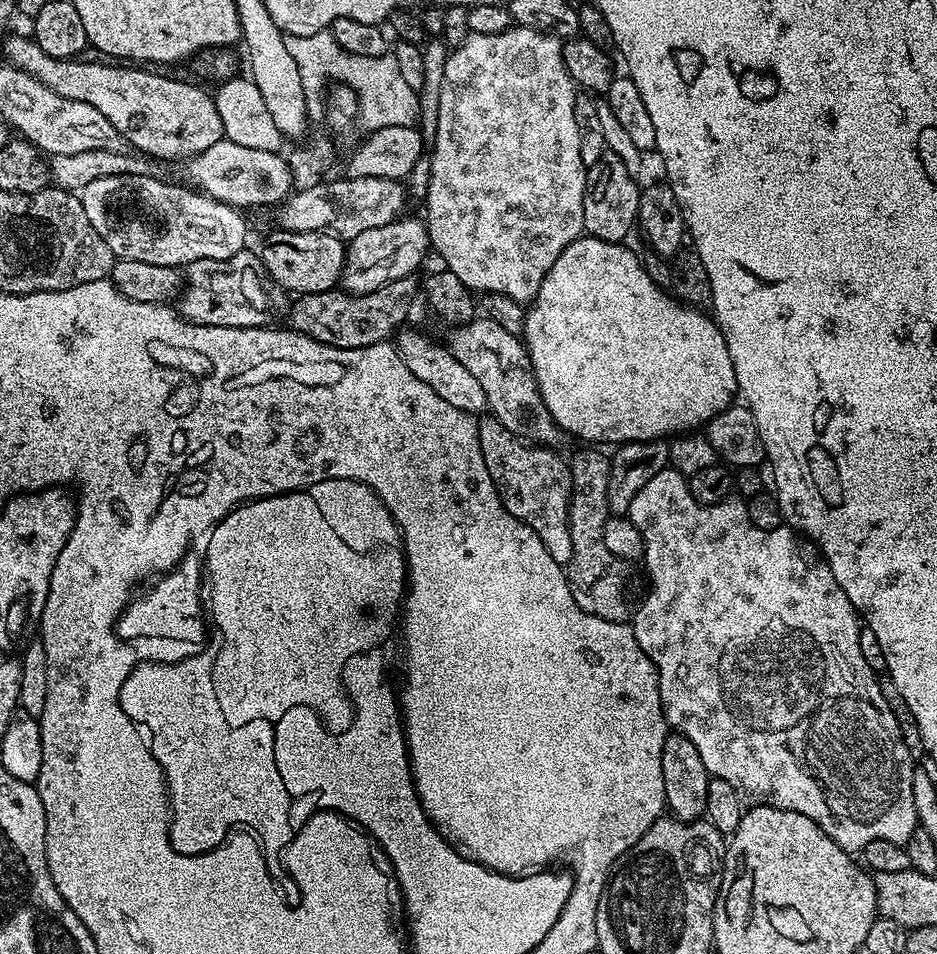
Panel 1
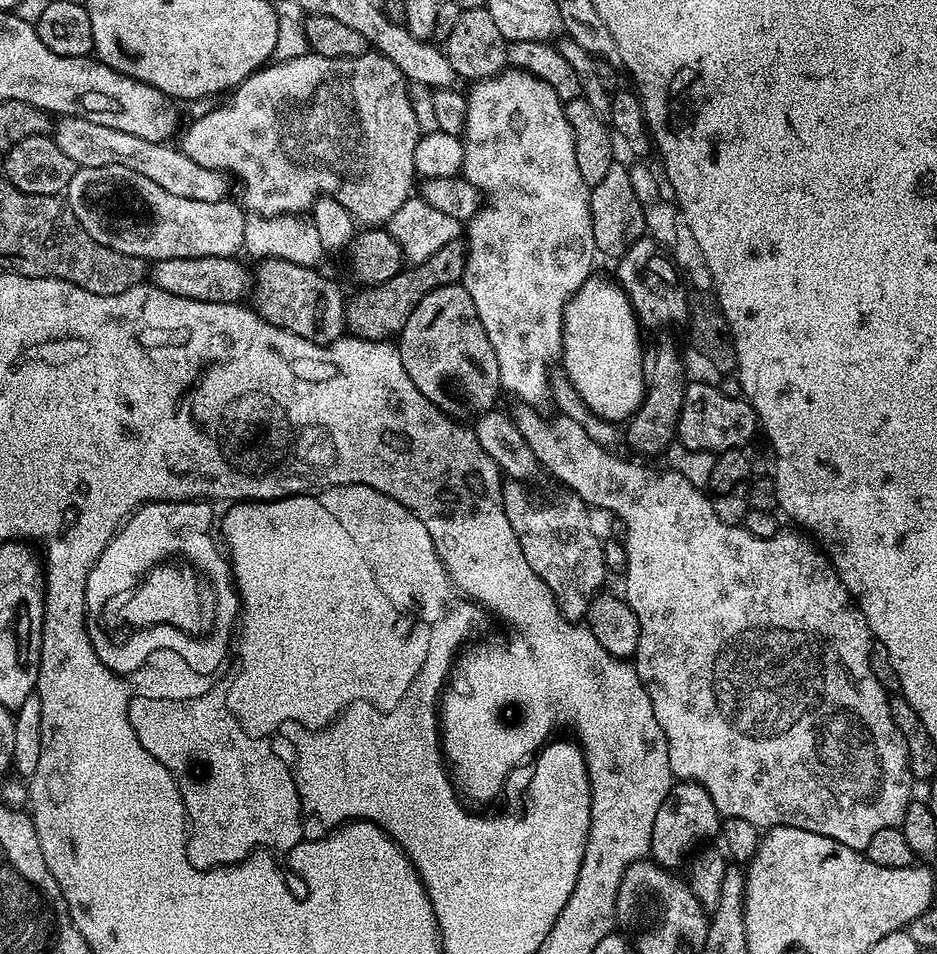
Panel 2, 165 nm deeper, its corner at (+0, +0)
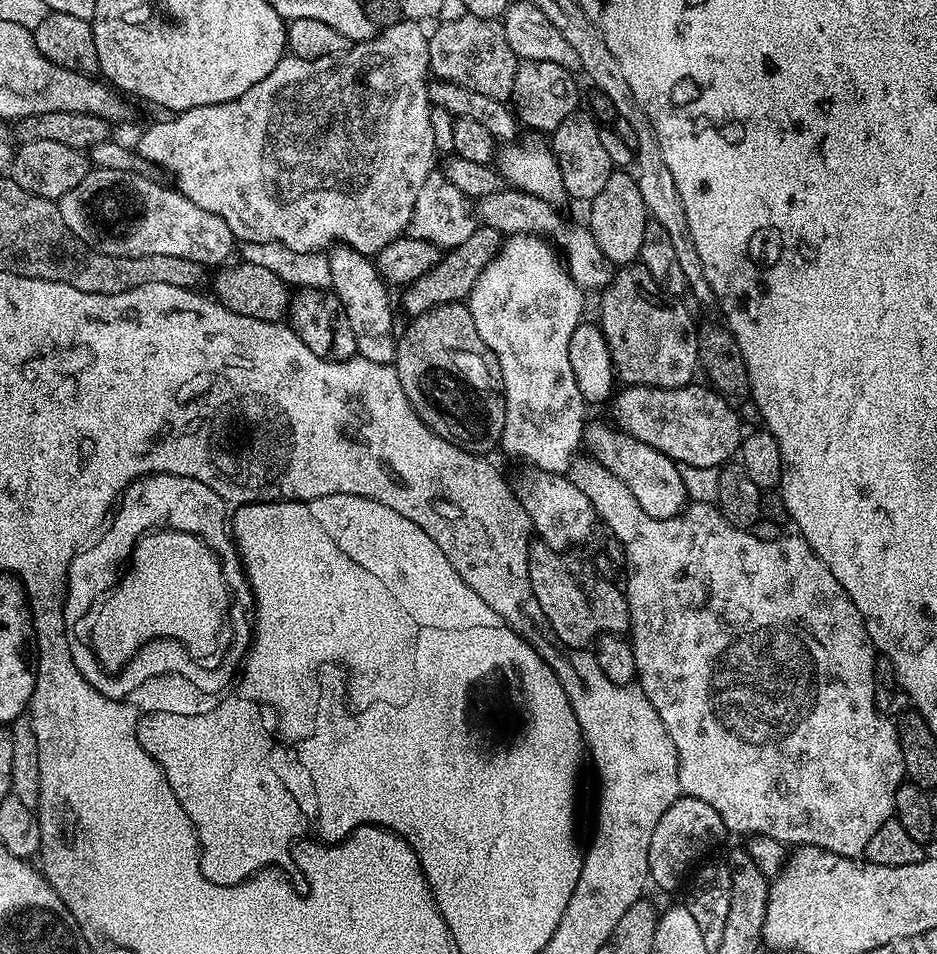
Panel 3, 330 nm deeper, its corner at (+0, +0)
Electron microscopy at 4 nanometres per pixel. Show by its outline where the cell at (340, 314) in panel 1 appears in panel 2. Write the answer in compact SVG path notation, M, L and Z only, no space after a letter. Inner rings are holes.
M463 239L442 246L428 260L420 264L405 267L397 276L381 284L364 286L359 289L356 297L349 299L344 305L344 323L351 335L361 340L391 341L399 337L400 331L406 326L406 318L414 314L414 306L426 298L430 290L438 290L438 286L458 284L464 279L464 267L468 250Z

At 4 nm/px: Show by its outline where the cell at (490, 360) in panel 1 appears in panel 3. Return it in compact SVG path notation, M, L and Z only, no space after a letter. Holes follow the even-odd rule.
M596 458L573 460L566 475L582 490L592 503L597 517L608 523L611 535L622 542L624 562L628 572L628 619L630 643L636 663L638 687L650 698L650 706L658 710L662 726L670 734L678 754L678 778L683 795L710 802L722 818L729 833L744 832L769 836L786 846L813 844L834 854L859 857L874 830L894 816L894 794L905 779L902 746L897 725L876 708L874 702L874 670L877 649L868 637L858 606L848 597L846 590L830 574L828 567L816 556L812 547L799 534L784 534L776 541L756 538L748 528L737 528L720 513L715 503L689 503L679 516L665 520L654 518L642 510L634 494Z

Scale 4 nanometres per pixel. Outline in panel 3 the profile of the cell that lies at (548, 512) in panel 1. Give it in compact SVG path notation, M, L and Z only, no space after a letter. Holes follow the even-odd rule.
M537 543L534 550L528 553L528 565L530 566L530 582L532 591L538 598L538 606L541 614L548 619L551 635L561 645L572 650L583 649L583 644L591 645L593 641L605 634L624 634L629 631L628 598L623 591L615 588L613 581L602 576L586 559L579 560L567 551L555 552L550 546Z

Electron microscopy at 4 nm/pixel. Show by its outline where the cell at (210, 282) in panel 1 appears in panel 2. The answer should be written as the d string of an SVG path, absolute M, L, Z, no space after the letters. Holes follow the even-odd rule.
M264 258L254 268L250 300L254 311L266 322L287 332L298 334L315 344L333 344L345 335L344 305L346 296L332 280L327 280L315 267L295 264L278 258Z

